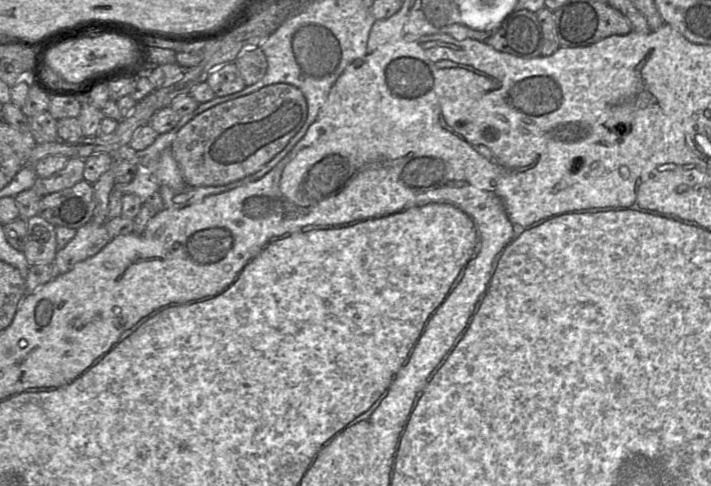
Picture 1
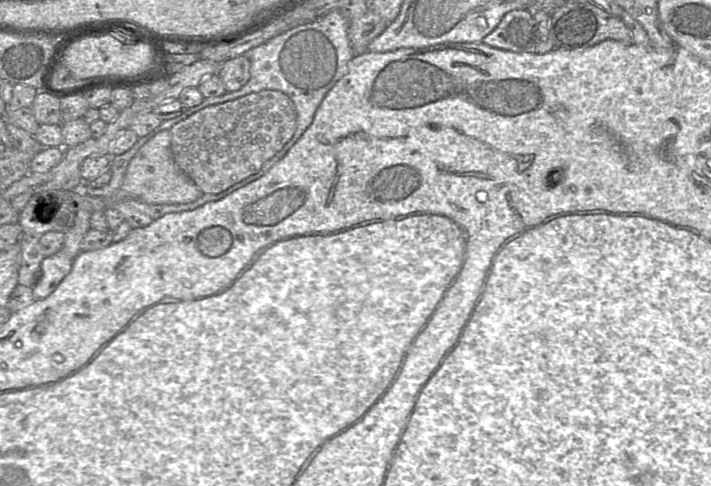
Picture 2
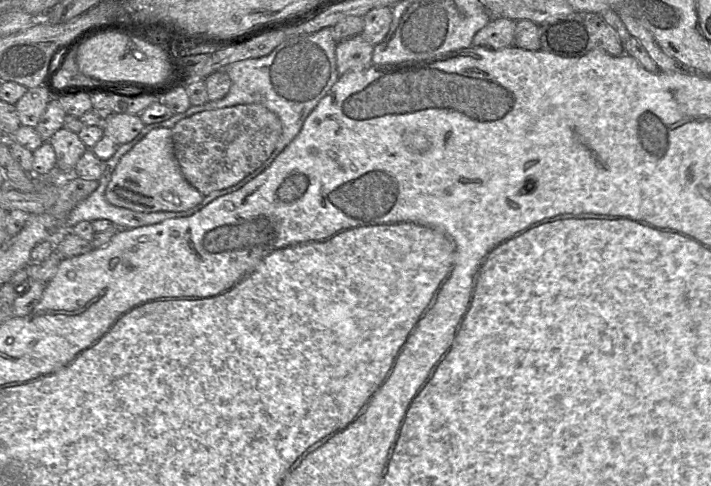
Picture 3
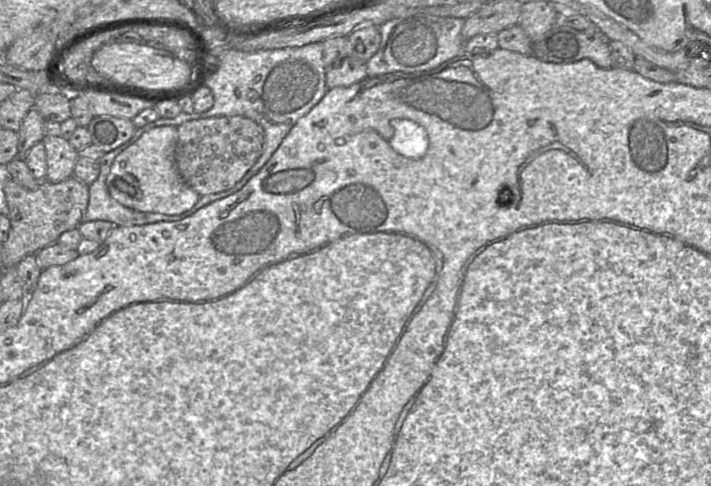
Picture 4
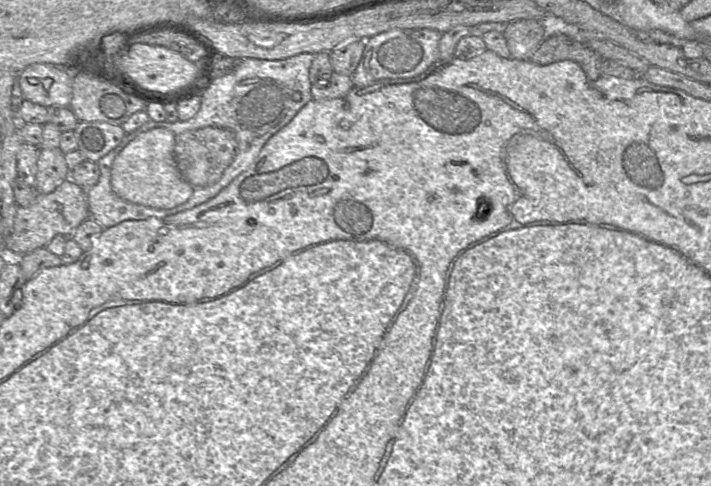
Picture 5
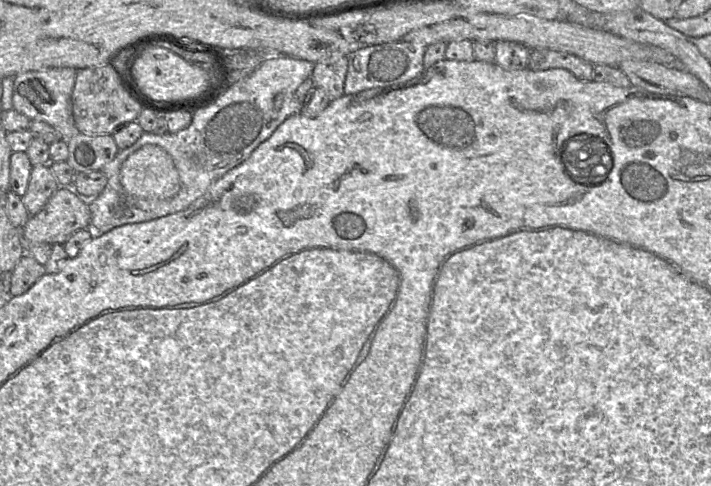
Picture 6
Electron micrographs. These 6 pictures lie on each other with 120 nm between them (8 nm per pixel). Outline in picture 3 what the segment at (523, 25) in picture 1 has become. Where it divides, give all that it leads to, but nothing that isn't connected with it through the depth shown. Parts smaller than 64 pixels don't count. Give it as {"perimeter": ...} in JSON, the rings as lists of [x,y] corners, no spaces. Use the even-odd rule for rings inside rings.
{"perimeter":[[[498,18],[490,21],[474,36],[472,45],[493,49],[514,46],[516,21],[509,18]]]}

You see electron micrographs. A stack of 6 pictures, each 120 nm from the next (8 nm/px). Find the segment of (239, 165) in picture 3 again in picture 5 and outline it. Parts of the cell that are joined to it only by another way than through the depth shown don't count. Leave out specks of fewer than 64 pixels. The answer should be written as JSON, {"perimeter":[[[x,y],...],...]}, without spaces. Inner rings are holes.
{"perimeter":[[[205,127],[176,135],[174,156],[179,171],[193,188],[203,188],[218,182],[237,154],[234,132],[218,127]]]}

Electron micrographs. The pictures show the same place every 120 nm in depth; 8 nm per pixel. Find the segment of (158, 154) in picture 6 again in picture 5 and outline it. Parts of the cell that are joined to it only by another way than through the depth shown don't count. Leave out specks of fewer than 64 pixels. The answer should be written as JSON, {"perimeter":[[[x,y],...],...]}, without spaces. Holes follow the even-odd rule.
{"perimeter":[[[154,128],[134,139],[114,159],[111,186],[123,200],[153,209],[172,209],[187,202],[194,188],[184,179],[174,156],[176,135],[165,128]]]}

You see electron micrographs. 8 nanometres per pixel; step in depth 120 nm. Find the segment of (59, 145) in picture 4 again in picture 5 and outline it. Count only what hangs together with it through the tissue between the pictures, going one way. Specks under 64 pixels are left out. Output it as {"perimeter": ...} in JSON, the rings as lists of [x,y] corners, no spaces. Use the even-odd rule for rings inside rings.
{"perimeter":[[[40,149],[37,162],[35,191],[37,194],[49,194],[61,183],[70,178],[70,170],[65,154],[59,149]]]}

